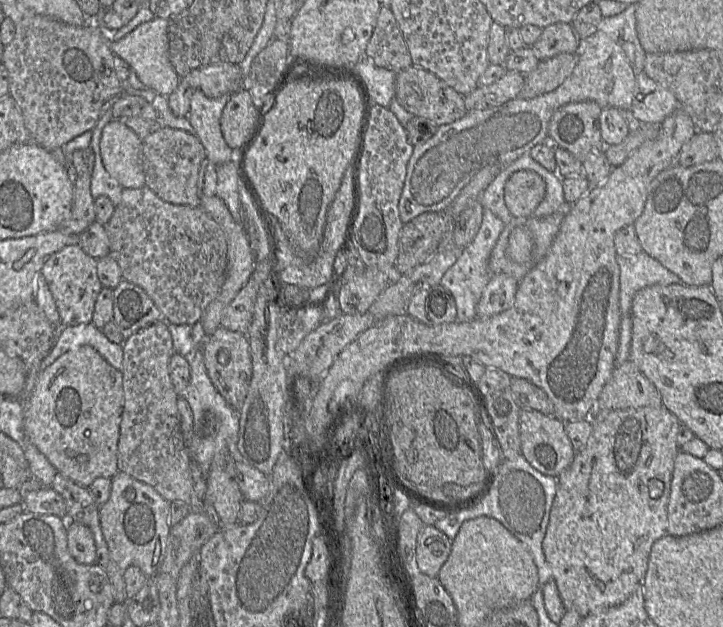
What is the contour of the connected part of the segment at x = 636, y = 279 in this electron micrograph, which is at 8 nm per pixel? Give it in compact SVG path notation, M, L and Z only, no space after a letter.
M645 252L633 256L616 254L620 268L620 326L615 367L629 360L632 338L632 299L640 289L655 285L680 284L680 278Z

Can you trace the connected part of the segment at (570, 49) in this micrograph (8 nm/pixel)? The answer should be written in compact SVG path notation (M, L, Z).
M558 22L543 28L532 48L536 56L544 60L560 53L576 53L579 45L580 39L571 23Z

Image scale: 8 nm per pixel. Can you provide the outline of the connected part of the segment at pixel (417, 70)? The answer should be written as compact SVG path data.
M415 65L397 73L395 98L406 111L414 116L426 118L438 127L457 121L468 112L464 96L432 72Z

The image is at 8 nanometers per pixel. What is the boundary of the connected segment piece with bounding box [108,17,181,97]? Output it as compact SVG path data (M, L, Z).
M155 17L149 22L145 22L136 27L132 32L122 39L109 42L108 46L114 55L121 57L131 69L133 69L139 80L149 89L156 93L168 97L179 85L180 77L175 72L169 58L168 20Z

